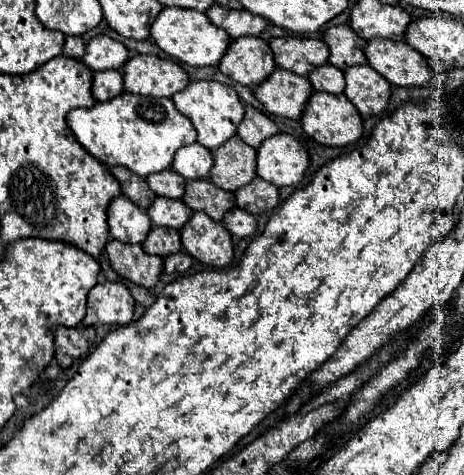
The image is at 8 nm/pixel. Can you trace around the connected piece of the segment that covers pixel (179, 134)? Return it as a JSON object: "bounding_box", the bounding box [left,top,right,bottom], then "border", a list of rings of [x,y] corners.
{"bounding_box":[67,93,197,177],"border":[[[131,93],[103,103],[95,103],[91,109],[73,109],[67,115],[67,123],[77,141],[107,167],[123,165],[139,177],[169,169],[177,149],[197,143],[197,131],[191,121],[181,115],[173,99],[151,99]]]}

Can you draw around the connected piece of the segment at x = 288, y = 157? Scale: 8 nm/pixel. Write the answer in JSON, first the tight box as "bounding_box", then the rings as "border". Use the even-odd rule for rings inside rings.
{"bounding_box":[257,135,309,187],"border":[[[273,135],[257,149],[257,175],[277,187],[299,185],[307,169],[309,153],[293,135]]]}

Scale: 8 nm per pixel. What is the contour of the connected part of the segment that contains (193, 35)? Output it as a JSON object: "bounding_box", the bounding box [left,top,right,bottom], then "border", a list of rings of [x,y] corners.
{"bounding_box":[151,7,231,67],"border":[[[165,7],[151,25],[151,37],[155,39],[161,51],[193,67],[217,65],[231,43],[227,31],[217,29],[217,25],[213,25],[205,13],[195,9],[181,9],[181,7]]]}

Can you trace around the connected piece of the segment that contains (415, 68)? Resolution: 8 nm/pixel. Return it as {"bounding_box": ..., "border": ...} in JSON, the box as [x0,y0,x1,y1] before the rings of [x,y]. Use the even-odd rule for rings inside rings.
{"bounding_box":[365,39,447,87],"border":[[[371,39],[365,47],[365,55],[369,65],[397,87],[421,87],[435,77],[447,75],[447,71],[435,71],[427,57],[405,41],[395,43],[391,39]]]}

